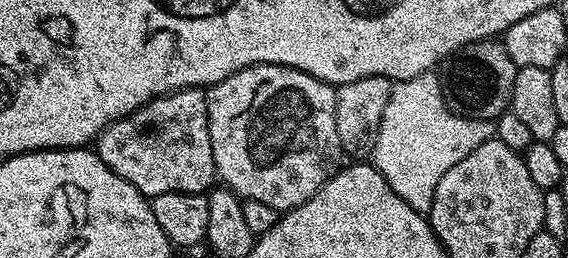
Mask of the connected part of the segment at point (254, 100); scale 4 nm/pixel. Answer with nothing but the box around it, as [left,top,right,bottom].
[206,66,344,210]

